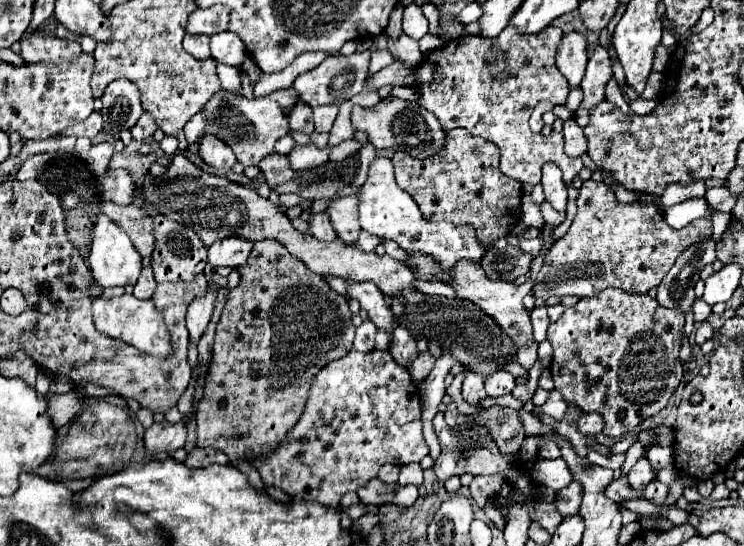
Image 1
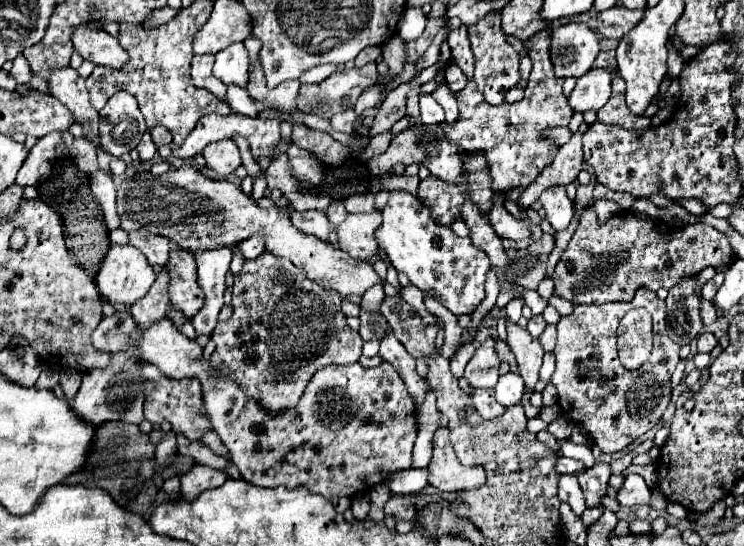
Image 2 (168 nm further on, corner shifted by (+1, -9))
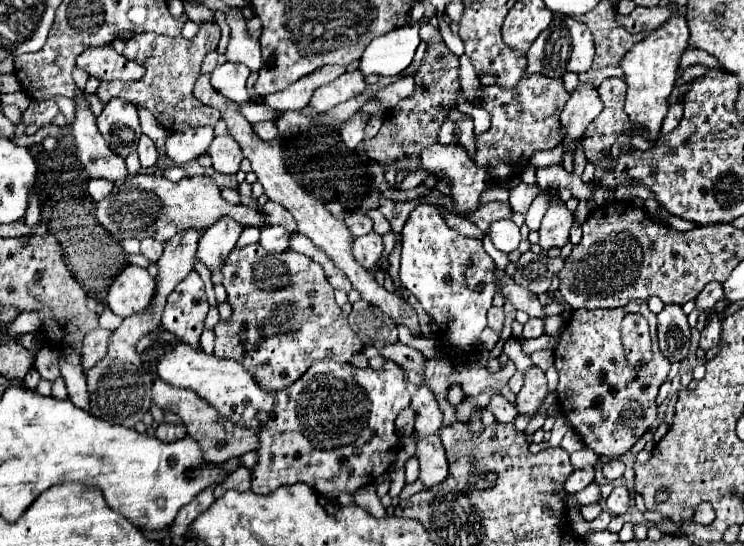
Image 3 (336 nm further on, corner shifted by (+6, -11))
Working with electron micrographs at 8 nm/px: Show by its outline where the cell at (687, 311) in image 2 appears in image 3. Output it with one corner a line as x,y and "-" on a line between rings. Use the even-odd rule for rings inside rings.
678,304
664,306
658,314
658,346
670,364
682,362
690,348
690,328

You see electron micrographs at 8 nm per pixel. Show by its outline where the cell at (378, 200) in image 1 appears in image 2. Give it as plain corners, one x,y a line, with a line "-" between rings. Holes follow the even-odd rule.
389,190
389,202
381,214
383,224
377,228
375,238
391,264
405,272
417,288
435,296
453,314
471,314
485,298
483,284
491,266
487,254
473,246
471,238
461,238
451,228
437,226
429,210
405,190

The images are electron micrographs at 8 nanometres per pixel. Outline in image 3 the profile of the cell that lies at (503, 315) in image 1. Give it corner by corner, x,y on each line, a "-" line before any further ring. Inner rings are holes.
538,366
526,370
524,386
516,394
516,408
518,408
518,412
526,414
526,416
534,416
540,410
546,394
548,394
548,388
546,388
544,372

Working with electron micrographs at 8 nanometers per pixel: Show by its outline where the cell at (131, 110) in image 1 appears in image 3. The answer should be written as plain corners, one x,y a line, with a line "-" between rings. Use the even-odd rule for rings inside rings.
112,98
98,116
98,130
106,144
122,158
136,152
140,138
140,122
136,106
120,98

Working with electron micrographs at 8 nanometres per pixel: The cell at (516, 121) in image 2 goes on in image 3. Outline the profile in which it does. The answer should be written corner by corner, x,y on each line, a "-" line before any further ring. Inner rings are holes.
542,74
524,76
514,88
492,85
482,88
484,96
480,106
492,114
492,128
476,138
476,164
486,166
496,184
522,174
530,156
538,150
556,148
562,140
560,112
566,106
570,94
566,92
562,78
546,78

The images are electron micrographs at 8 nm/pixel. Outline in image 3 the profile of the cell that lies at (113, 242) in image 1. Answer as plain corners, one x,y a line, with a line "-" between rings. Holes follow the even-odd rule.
126,266
118,278
114,278
108,290
108,306
120,316
128,318
132,314
142,314
152,306
156,296
156,278
148,274
146,268

